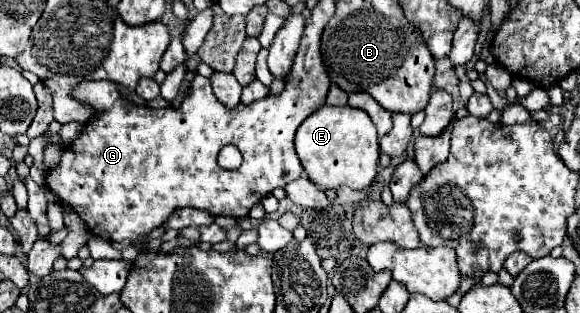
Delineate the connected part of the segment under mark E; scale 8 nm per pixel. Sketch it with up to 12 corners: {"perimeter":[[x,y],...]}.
{"perimeter":[[321,106],[295,134],[319,188],[365,190],[379,164],[367,112]]}

